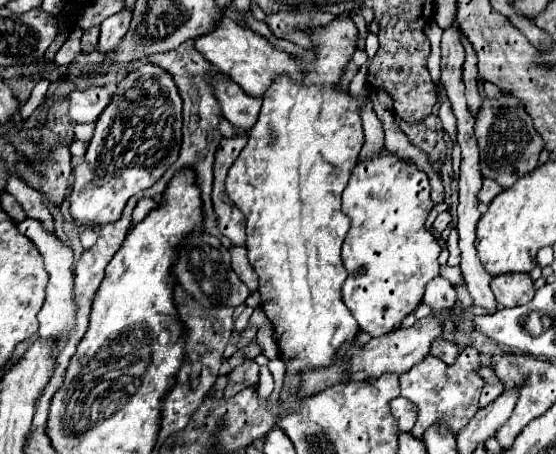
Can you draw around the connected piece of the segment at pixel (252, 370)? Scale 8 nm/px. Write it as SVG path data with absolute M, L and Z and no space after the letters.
M244 360L238 368L228 374L228 386L224 396L234 396L246 387L258 386L260 366L254 360Z

